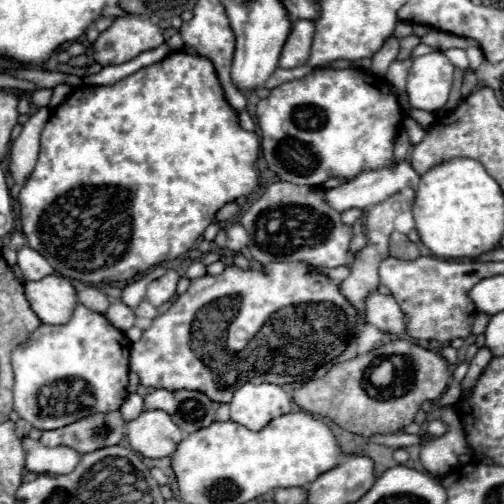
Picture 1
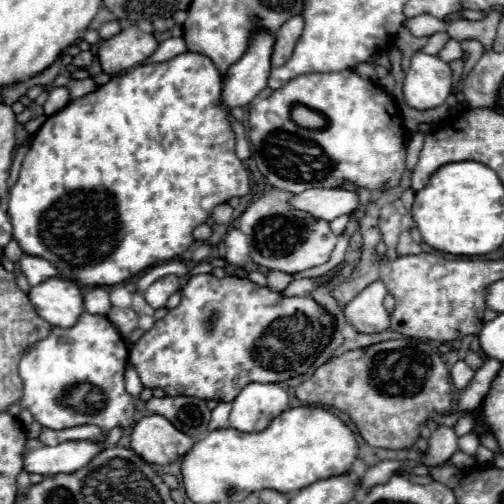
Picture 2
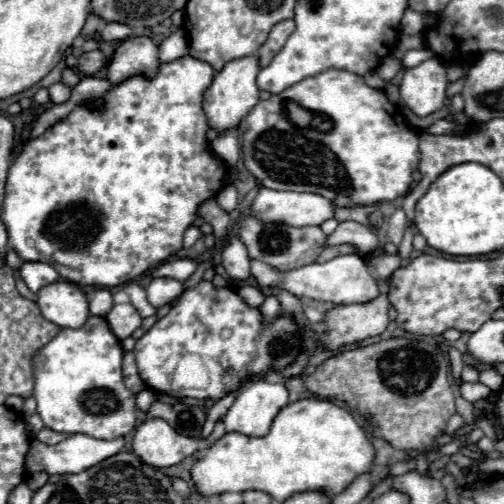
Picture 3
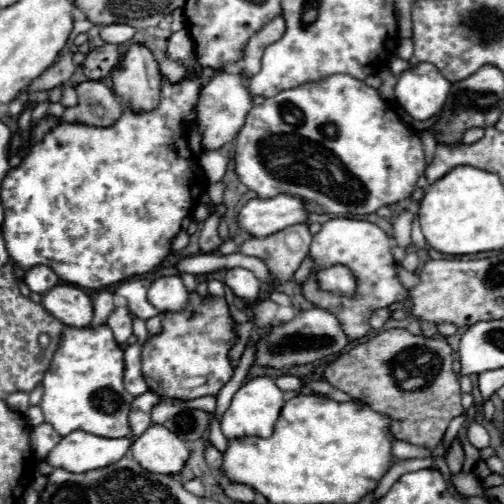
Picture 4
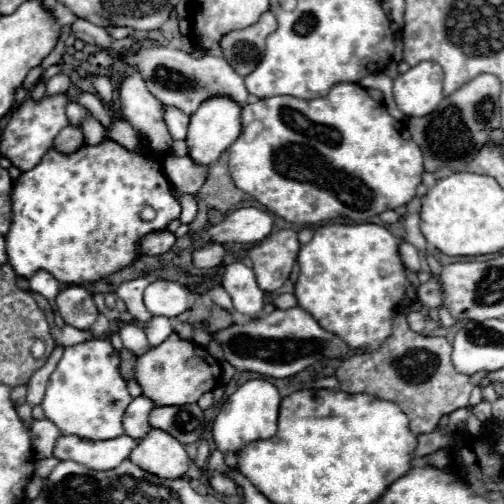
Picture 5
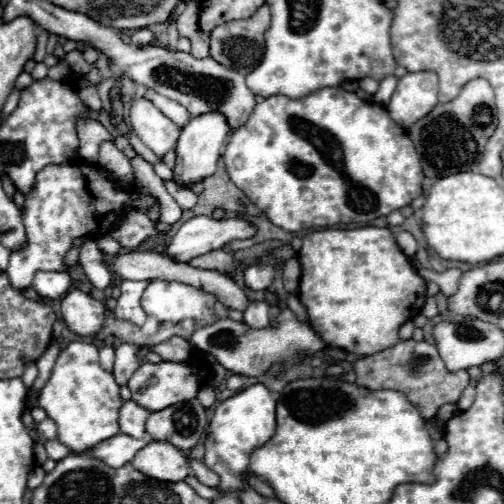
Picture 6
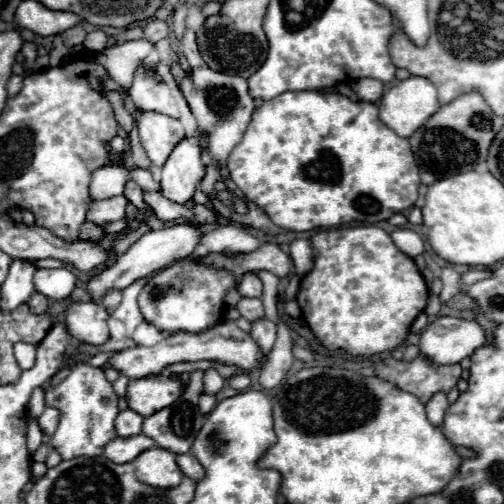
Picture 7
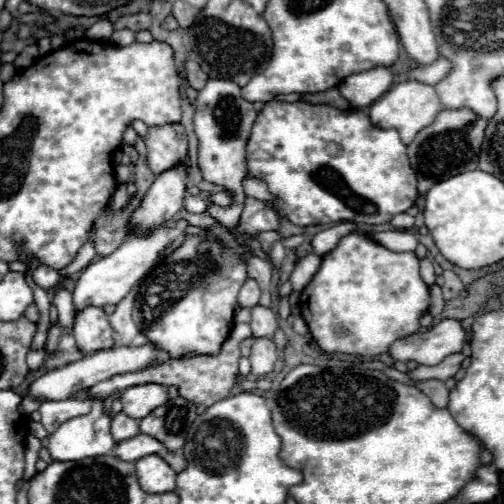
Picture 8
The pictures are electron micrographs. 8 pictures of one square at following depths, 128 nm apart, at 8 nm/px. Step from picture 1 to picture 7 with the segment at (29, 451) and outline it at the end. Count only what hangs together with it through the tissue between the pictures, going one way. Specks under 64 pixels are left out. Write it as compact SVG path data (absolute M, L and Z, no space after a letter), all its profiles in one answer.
M144 434L138 436L130 436L130 438L120 438L116 436L106 448L104 448L104 456L108 460L112 460L114 464L126 464L132 462L140 452L148 450L156 446L156 442Z

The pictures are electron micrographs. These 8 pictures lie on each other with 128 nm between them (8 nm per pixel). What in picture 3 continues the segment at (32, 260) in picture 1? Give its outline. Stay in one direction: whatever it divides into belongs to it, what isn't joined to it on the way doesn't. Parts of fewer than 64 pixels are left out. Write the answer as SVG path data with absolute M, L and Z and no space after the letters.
M24 262L20 268L20 276L32 292L38 292L44 284L52 284L58 280L58 272L52 264L46 262Z

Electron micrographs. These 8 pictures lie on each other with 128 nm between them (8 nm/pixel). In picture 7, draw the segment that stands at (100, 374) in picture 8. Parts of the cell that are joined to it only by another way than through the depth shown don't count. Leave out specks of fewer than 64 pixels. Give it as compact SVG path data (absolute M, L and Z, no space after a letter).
M222 320L210 330L204 330L200 334L190 334L190 332L176 332L174 336L158 342L156 346L136 346L122 350L114 354L102 368L114 366L118 372L126 374L128 378L140 378L140 376L154 376L160 374L168 364L174 362L196 362L196 360L218 360L228 366L238 366L244 372L252 372L260 366L262 360L262 350L260 346L252 340L252 336L236 326L234 320Z

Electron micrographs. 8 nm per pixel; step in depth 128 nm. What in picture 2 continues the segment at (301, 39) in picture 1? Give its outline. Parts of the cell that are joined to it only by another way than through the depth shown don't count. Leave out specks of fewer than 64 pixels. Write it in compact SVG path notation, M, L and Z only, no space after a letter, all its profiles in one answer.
M294 16L292 20L288 20L286 24L280 26L280 30L276 32L276 46L274 46L274 54L272 54L272 66L274 68L288 62L288 58L294 52L296 42L302 36L302 30L304 30L304 18L302 16Z

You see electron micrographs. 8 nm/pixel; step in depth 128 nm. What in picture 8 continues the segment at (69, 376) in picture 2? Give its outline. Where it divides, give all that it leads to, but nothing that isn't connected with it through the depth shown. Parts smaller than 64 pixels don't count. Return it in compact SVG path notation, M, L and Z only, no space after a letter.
M94 398L92 408L90 408L88 414L64 422L54 434L48 436L50 456L54 460L66 462L66 460L82 460L82 458L90 458L90 456L108 454L116 444L114 438L112 438L112 432L110 432L110 422L112 422L112 414L104 412L104 400Z

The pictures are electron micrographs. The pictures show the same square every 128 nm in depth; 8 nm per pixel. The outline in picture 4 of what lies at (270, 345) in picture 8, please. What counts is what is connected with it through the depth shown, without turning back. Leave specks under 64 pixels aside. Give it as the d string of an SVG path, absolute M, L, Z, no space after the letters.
M230 268L230 270L226 270L226 284L232 288L232 292L236 296L240 296L242 300L246 300L250 304L258 298L260 280L256 280L256 276L246 268Z

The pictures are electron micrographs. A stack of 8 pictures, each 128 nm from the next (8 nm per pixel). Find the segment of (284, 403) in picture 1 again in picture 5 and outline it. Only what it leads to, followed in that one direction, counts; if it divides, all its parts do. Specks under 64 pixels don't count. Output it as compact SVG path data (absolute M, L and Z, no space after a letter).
M256 378L248 380L242 384L222 406L220 414L216 416L214 422L214 442L220 452L240 452L244 444L252 440L264 440L272 438L276 434L276 420L278 420L278 408L280 408L280 394L278 388L266 380L266 378Z

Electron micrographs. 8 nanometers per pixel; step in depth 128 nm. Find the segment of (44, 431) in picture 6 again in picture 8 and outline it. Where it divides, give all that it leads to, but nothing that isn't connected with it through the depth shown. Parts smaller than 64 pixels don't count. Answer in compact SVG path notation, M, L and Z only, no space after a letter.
M46 400L40 406L40 414L42 414L40 422L48 432L54 432L66 420L86 414L88 408L90 408L88 400L60 400L60 402Z

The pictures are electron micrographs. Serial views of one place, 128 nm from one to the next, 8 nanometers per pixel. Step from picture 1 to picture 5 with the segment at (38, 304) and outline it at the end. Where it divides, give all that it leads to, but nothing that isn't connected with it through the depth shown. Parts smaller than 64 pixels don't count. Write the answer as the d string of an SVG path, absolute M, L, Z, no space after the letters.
M66 286L56 296L56 310L66 324L88 330L98 318L98 308L92 294L84 286Z

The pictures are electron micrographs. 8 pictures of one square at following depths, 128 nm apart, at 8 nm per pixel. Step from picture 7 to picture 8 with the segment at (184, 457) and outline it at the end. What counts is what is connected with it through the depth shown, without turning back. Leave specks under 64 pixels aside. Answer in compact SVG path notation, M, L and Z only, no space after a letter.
M168 452L168 454L164 456L164 460L166 460L176 472L186 470L186 466L188 466L188 462L186 462L186 458L184 458L182 452Z

